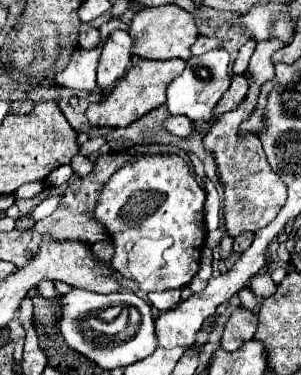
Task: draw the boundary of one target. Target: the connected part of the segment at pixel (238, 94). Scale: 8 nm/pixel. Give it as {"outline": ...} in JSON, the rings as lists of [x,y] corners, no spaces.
{"outline":[[[235,74],[235,76],[233,76],[233,82],[231,82],[231,86],[229,86],[229,90],[221,96],[219,104],[215,106],[215,114],[219,116],[219,114],[223,114],[223,112],[235,108],[235,106],[243,100],[245,92],[247,92],[245,76],[243,76],[243,74]]]}

